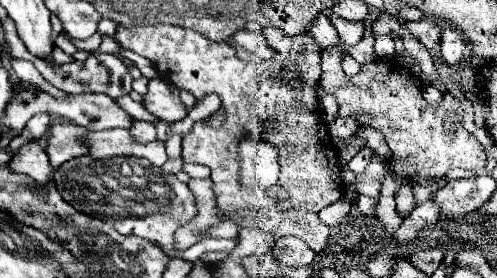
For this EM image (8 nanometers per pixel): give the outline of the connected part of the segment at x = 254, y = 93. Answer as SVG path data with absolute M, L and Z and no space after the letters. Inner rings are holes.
M118 27L116 39L122 47L150 59L158 69L158 75L178 89L190 91L196 99L204 99L210 93L220 97L220 109L226 111L224 125L212 129L208 117L196 121L194 129L182 139L182 157L186 163L206 165L212 171L214 193L222 215L230 217L240 227L272 233L276 239L286 235L298 237L312 251L320 253L325 249L332 229L320 221L318 213L342 197L336 149L326 123L320 119L320 101L316 93L320 81L320 45L308 31L288 37L278 27L264 27L262 33L274 51L274 57L258 63L238 59L236 49L230 43L210 41L184 27ZM238 133L245 137L241 140L251 140L253 154L263 143L278 149L278 185L262 187L261 193L254 193L240 183ZM252 205L254 209L248 219L234 217L236 211Z

